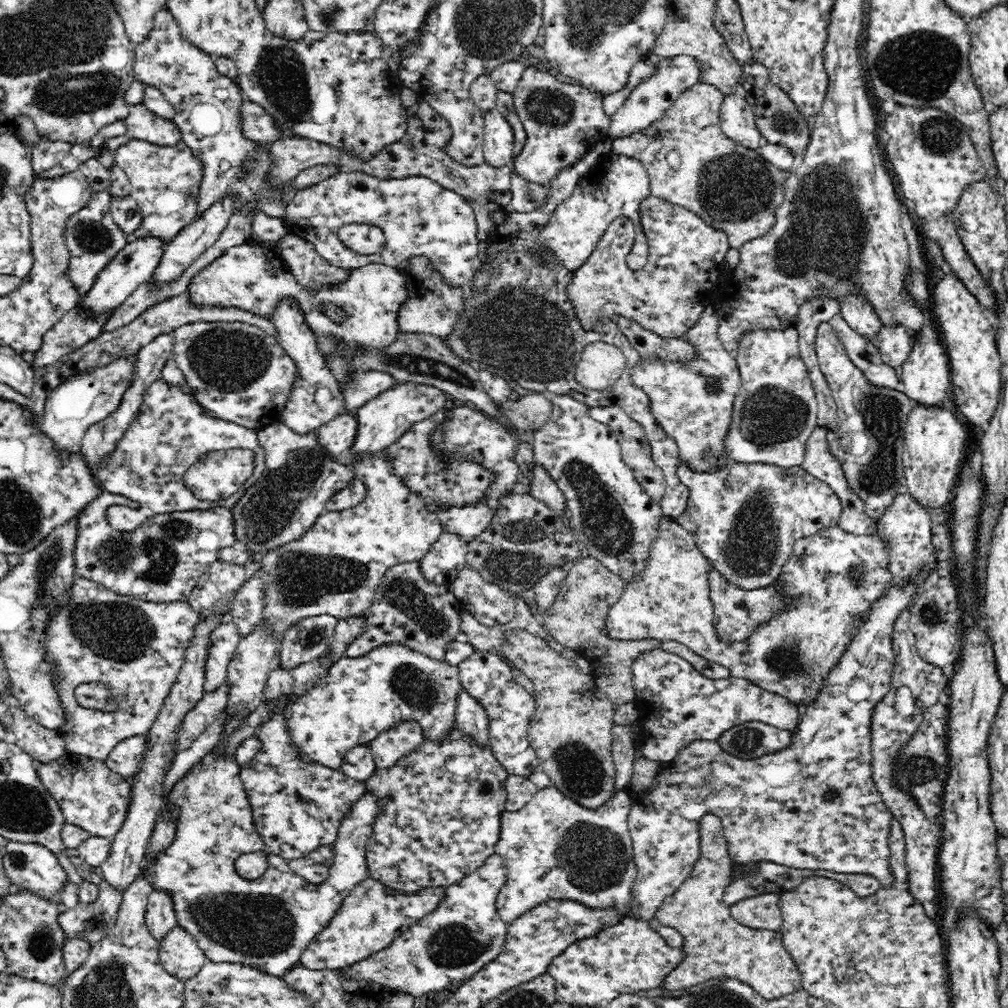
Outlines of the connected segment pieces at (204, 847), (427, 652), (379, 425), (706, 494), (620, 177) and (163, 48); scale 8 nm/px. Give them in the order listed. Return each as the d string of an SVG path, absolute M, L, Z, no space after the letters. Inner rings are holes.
M213 754L202 759L186 776L176 784L168 800L175 800L182 811L176 840L153 866L151 880L154 888L167 888L171 890L175 900L177 922L190 934L210 961L242 963L254 967L263 973L280 977L286 970L290 970L296 962L301 961L301 955L306 950L306 945L330 922L342 901L353 888L363 880L371 877L371 872L366 858L370 835L378 816L378 801L376 797L365 793L346 816L339 828L339 837L334 842L335 857L329 863L331 869L327 879L322 884L310 884L300 878L287 863L286 858L280 855L268 854L266 872L254 880L240 877L234 862L241 854L256 852L266 849L261 834L258 832L254 821L254 809L246 792L241 768L238 763L228 759L216 763Z
M421 560L394 564L386 570L366 610L368 630L348 648L348 657L358 658L375 648L394 644L434 660L444 660L444 646L460 632L457 606L460 601L450 584L434 582L425 575Z
M397 381L356 410L359 429L353 448L356 451L380 451L411 430L413 424L426 420L446 406L446 392L433 384Z
M681 460L678 477L690 489L690 500L686 510L674 518L675 522L694 537L703 555L726 580L742 590L753 591L776 583L797 540L808 538L821 528L842 524L843 504L838 493L802 466L784 468L765 462L728 462L721 469L700 469Z
M611 152L608 165L598 164L592 167L578 182L570 198L562 201L556 208L546 226L546 232L542 232L542 241L555 250L566 267L576 270L590 260L596 245L600 244L600 239L613 220L624 216L635 225L635 241L631 251L626 255L626 264L630 270L636 272L646 266L650 254L649 243L640 221L642 201L650 196L650 177L640 160Z
M164 8L156 13L153 27L148 36L142 42L135 43L135 75L136 81L147 82L158 87L166 100L175 108L173 123L181 132L181 140L191 146L202 160L205 160L205 178L202 179L200 196L198 196L198 213L200 219L206 214L215 202L226 192L237 192L240 202L252 199L258 195L258 190L264 184L264 172L270 164L268 153L261 150L258 164L254 163L247 179L240 177L240 162L250 154L252 141L242 137L240 125L238 125L239 108L244 99L239 83L228 77L222 76L217 71L215 59L192 44L182 34L182 29L170 12ZM198 106L204 106L206 112L214 116L210 126L194 124L194 110Z

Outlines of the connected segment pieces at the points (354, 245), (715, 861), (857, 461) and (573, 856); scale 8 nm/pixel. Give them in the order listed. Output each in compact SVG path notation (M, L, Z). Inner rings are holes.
M370 223L344 224L337 236L348 249L364 256L379 255L388 245L384 229Z
M707 815L702 818L701 849L698 860L692 867L690 874L688 874L688 878L682 883L682 886L665 899L665 902L661 904L655 914L655 919L661 926L675 928L684 935L683 947L688 953L688 958L680 964L679 968L674 969L663 980L662 987L675 990L686 989L714 977L726 976L728 978L739 978L742 982L753 985L754 990L768 1000L780 998L797 991L803 986L801 972L794 957L788 953L782 932L770 930L769 928L750 928L740 924L731 915L729 906L724 904L723 896L734 859L730 856L729 846L724 838L721 823L713 815Z
M829 321L818 327L816 350L838 407L837 417L826 426L828 443L842 461L852 490L864 500L866 515L876 520L892 504L898 488L905 482L905 428L917 400L902 390L874 384L852 362Z
M554 784L538 789L525 808L502 814L502 832L495 852L504 857L508 867L506 884L498 893L497 907L502 920L514 922L522 913L536 908L546 900L576 900L586 906L626 906L630 888L636 878L633 840L629 829L632 797L626 790L615 791L597 808L588 808L560 792Z

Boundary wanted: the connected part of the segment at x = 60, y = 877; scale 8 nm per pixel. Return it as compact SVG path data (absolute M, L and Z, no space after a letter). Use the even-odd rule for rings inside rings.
M8 841L3 865L11 882L19 888L31 888L44 896L55 896L66 880L66 871L57 854L37 842Z

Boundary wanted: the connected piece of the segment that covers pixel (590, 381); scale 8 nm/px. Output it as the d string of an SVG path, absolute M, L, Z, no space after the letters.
M600 342L586 346L582 356L576 376L586 389L602 390L614 385L623 373L626 362L624 353L618 347Z

